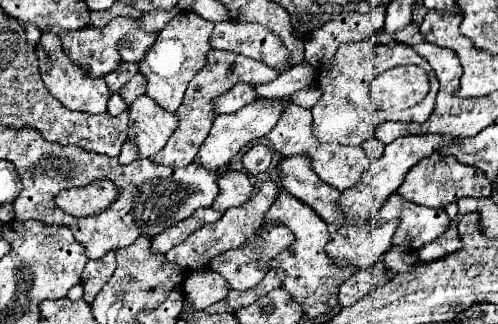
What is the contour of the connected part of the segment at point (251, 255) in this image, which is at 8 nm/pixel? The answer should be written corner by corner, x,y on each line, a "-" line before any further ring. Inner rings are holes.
280,224
267,232
253,236
253,242
249,242
249,246
243,246
243,250
229,250
225,254
219,254
217,258
213,258
213,262
209,262
209,270
219,272
235,290
253,288
261,278
264,278
268,262
286,250
293,241
293,233
285,225

